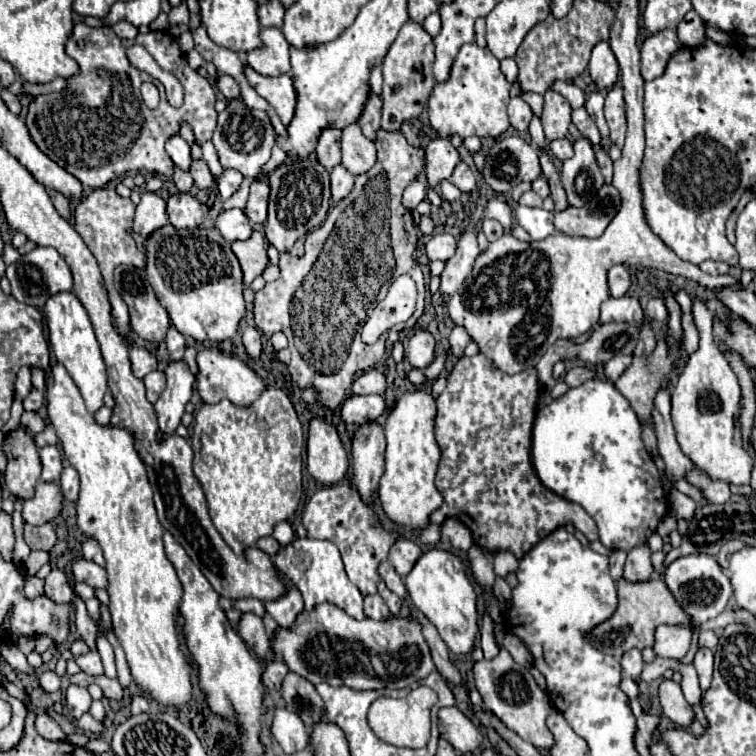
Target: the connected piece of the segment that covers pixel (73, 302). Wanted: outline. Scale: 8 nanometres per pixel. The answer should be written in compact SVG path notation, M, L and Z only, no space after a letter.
M64 291L64 293L52 295L46 301L44 315L46 315L46 325L48 325L48 335L50 335L50 347L56 359L68 369L70 377L78 385L88 411L90 413L98 411L102 407L102 397L108 391L106 365L104 365L104 359L100 357L100 345L96 341L96 335L94 335L94 329L92 329L92 323L84 305L78 301L78 297L72 291Z

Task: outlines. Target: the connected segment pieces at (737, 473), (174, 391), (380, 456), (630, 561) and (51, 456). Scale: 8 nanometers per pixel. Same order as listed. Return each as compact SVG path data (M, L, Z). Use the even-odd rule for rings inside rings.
M694 299L692 313L700 331L700 347L688 357L686 367L678 375L672 389L672 421L676 427L676 437L684 455L712 479L722 479L730 485L746 485L750 483L754 461L742 449L740 429L736 425L740 385L730 363L712 341L712 313L700 299Z
M170 359L164 369L164 375L166 375L166 389L154 403L154 409L158 413L160 429L164 433L174 433L184 415L184 405L192 397L194 375L184 359L180 361Z
M378 421L358 427L352 439L354 483L368 505L372 505L372 493L384 473L384 449L384 427Z
M638 545L628 553L626 565L624 565L624 577L628 581L646 581L652 575L652 561L650 561L650 549L648 545Z
M48 445L40 449L40 461L42 461L42 481L58 481L62 471L62 457L56 445Z

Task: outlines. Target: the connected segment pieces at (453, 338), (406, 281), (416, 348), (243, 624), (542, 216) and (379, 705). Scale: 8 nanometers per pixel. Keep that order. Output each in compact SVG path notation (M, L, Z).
M454 327L450 333L450 355L454 357L462 357L464 355L464 347L470 343L468 333L462 327Z
M408 275L398 277L384 301L374 307L374 313L366 319L362 327L362 341L374 343L384 331L394 327L396 323L404 323L410 319L416 307L416 285Z
M418 329L408 341L406 357L414 367L426 367L434 359L434 347L436 347L436 341L432 333L426 329Z
M242 613L238 621L238 633L248 649L260 659L274 659L274 653L270 651L270 639L260 617L256 617L254 613Z
M518 205L514 209L514 217L520 223L520 227L524 227L528 231L528 235L532 239L546 239L548 235L554 233L554 225L552 225L552 217L554 213L548 213L544 209L538 207L526 207L526 205Z
M420 685L418 689L410 691L404 699L388 699L380 697L370 705L368 711L368 723L372 731L390 745L396 747L424 747L428 743L428 731L430 731L430 709L436 703L436 695L432 689Z

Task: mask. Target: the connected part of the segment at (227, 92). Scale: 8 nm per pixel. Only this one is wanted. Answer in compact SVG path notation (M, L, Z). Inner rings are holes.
M218 73L218 77L216 77L216 87L222 91L222 95L224 95L226 99L236 99L236 97L240 97L240 87L238 87L238 83L236 83L232 77L224 75L224 73Z

